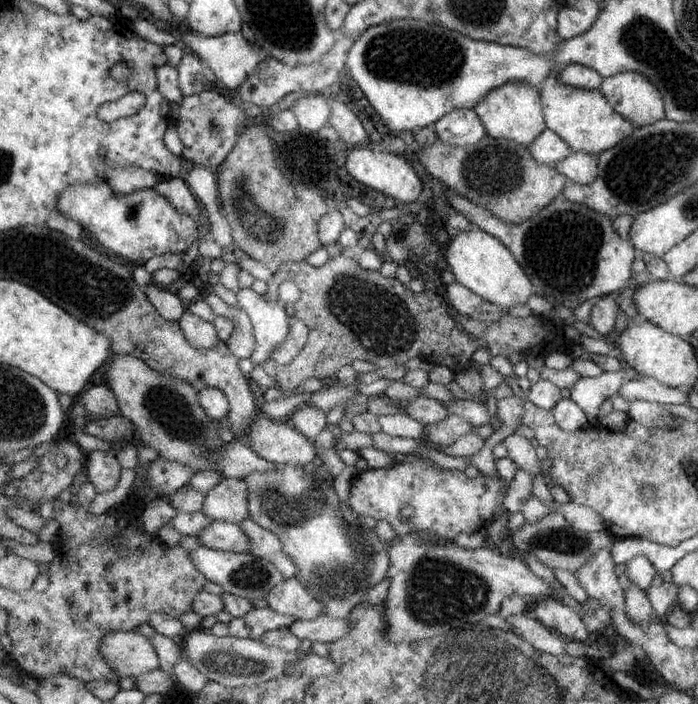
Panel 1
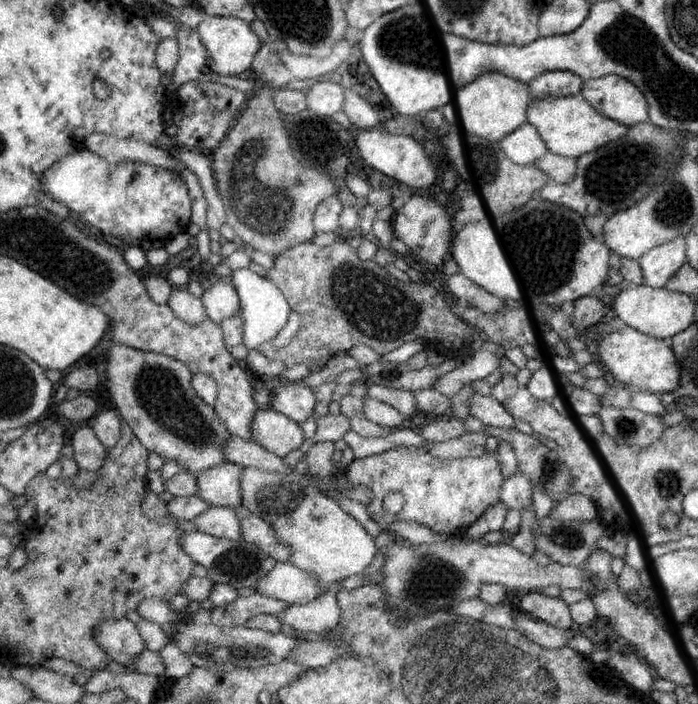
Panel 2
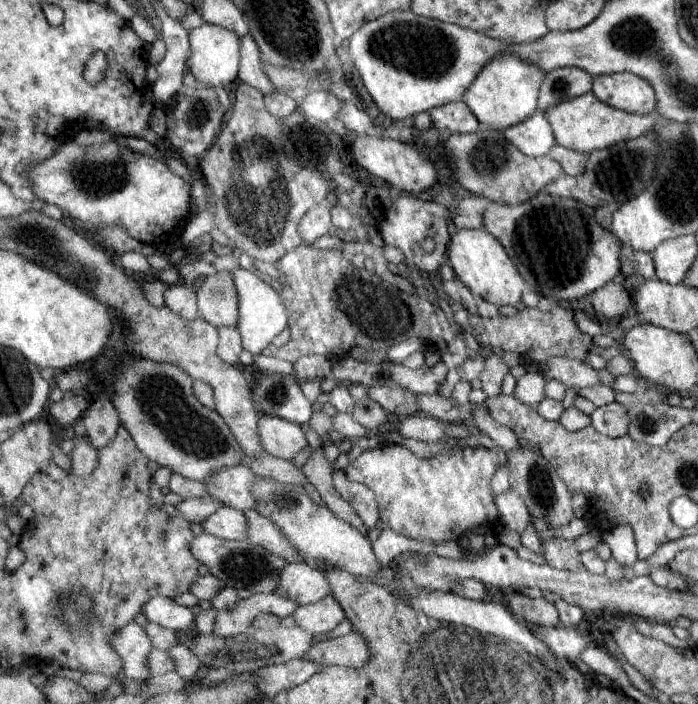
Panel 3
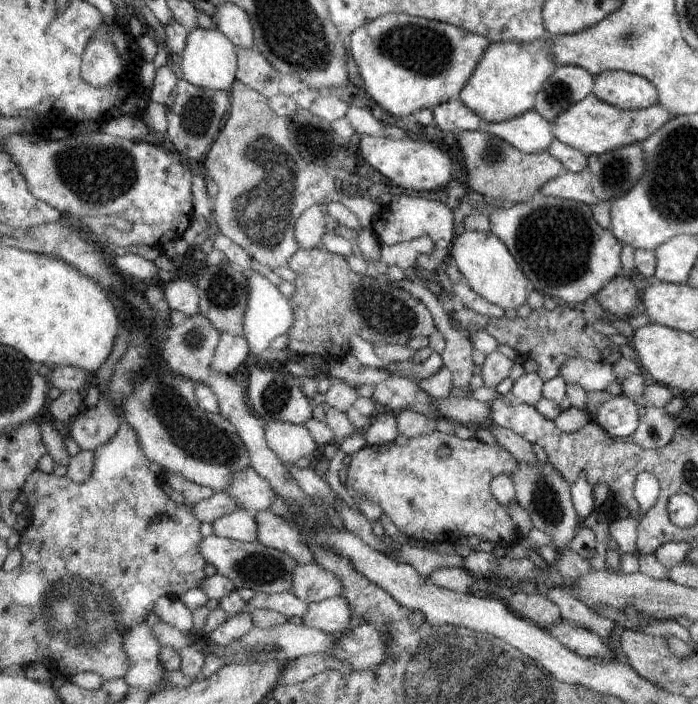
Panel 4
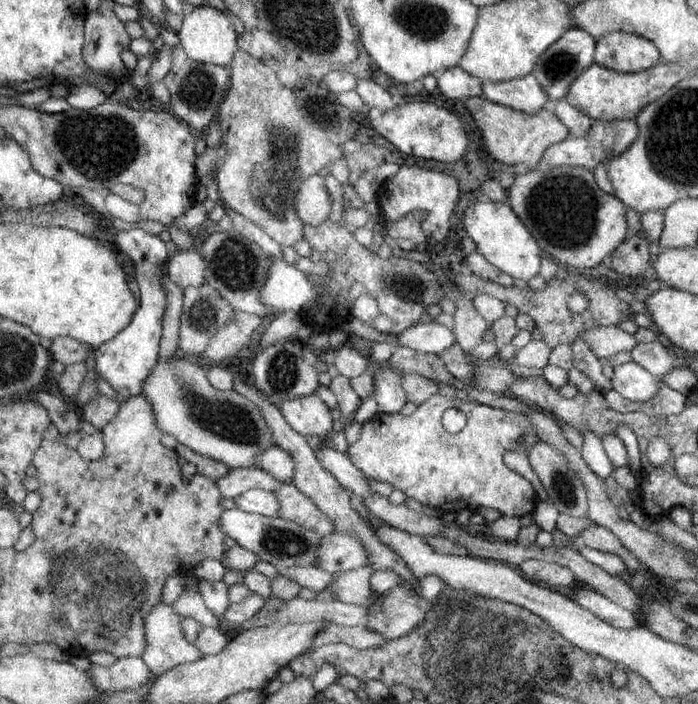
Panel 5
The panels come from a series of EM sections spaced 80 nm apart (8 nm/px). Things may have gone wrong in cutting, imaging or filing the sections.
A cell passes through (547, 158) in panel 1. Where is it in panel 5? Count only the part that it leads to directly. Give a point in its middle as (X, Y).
(524, 94)

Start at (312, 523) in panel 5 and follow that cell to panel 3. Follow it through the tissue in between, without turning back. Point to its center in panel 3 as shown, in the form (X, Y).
(264, 532)

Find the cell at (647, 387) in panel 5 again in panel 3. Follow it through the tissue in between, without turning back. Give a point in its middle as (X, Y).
(612, 420)

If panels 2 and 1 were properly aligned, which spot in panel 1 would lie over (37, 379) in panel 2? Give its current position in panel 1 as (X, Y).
(51, 400)

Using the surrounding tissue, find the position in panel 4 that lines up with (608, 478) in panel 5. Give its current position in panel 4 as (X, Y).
(597, 512)

